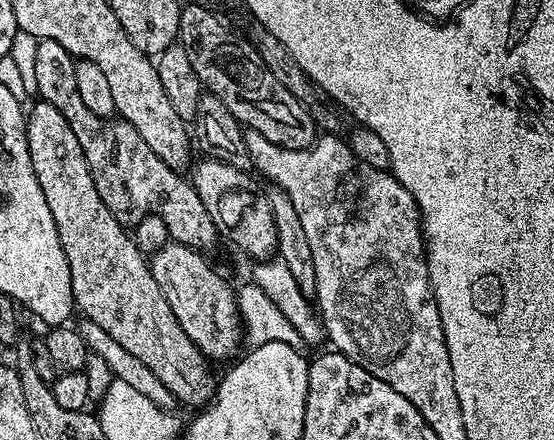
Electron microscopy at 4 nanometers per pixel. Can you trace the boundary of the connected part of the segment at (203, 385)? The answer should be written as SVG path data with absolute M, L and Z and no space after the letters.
M40 99L37 102L37 105L33 109L29 108L26 113L28 150L30 151L30 159L34 167L34 175L42 187L42 195L46 195L46 207L50 207L50 215L54 215L54 227L58 227L58 239L66 251L66 263L70 263L70 283L72 284L72 300L75 308L79 312L81 309L82 312L80 313L85 318L98 324L110 335L111 339L114 339L115 343L120 343L135 358L140 359L165 384L165 387L173 393L175 400L180 405L207 406L214 397L214 377L212 381L212 373L208 370L209 362L206 360L204 354L201 353L200 348L190 339L190 335L186 335L186 331L182 331L178 319L174 319L174 311L170 311L170 303L166 303L166 295L162 295L162 291L152 274L152 266L146 260L145 254L140 252L135 240L130 236L129 230L125 226L120 225L118 219L114 219L113 215L110 215L110 211L107 210L101 196L98 195L98 189L94 187L94 179L90 175L90 167L86 163L86 155L82 151L82 143L78 143L78 135L74 135L70 123L66 123L66 115L62 115L62 111L58 111L58 107L54 107L48 101Z

